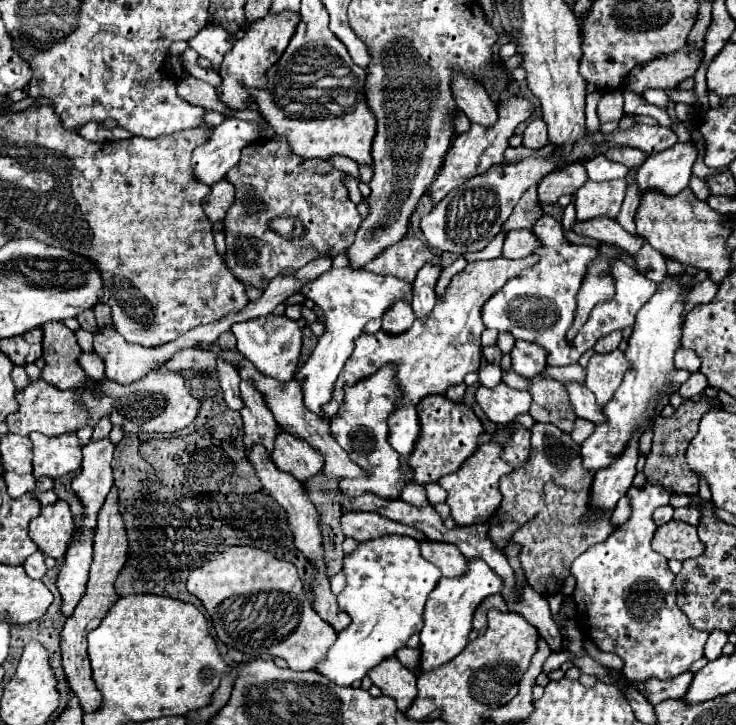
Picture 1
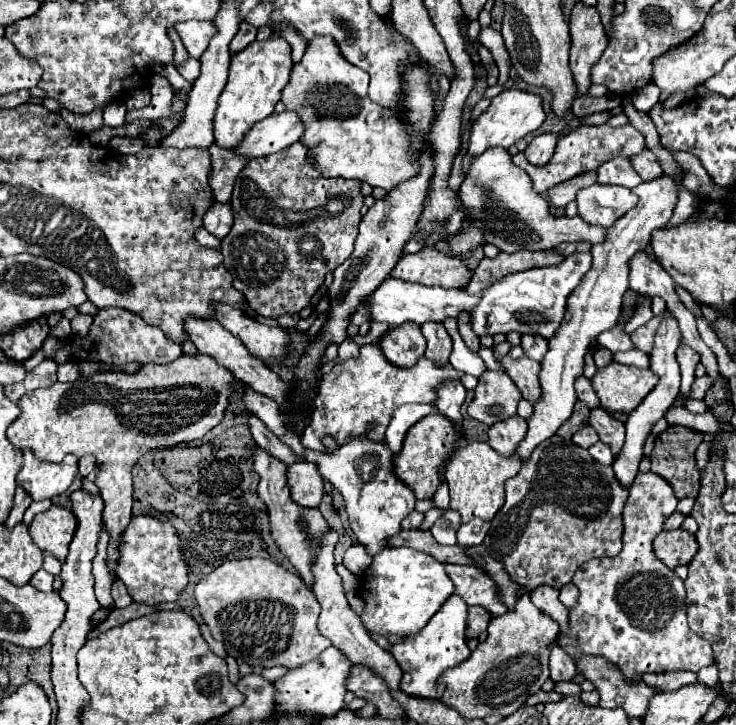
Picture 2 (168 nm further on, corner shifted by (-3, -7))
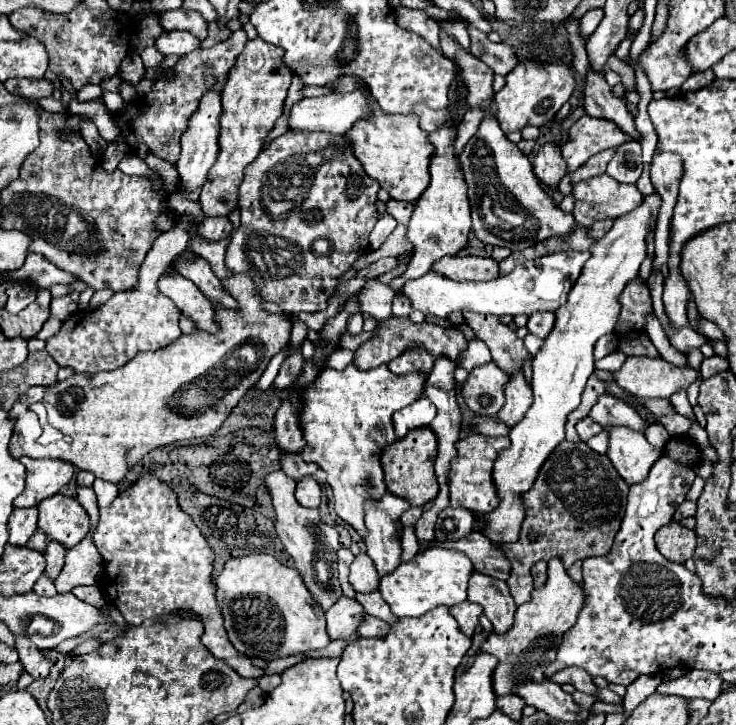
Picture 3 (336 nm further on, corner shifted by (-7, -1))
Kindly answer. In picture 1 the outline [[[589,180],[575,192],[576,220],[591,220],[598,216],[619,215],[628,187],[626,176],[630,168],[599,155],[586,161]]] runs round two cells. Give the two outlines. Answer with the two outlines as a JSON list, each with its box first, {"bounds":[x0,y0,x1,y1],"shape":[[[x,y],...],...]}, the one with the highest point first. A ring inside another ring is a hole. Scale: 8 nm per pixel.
[{"bounds":[585,155,630,182],"shape":[[[599,155],[586,161],[585,169],[590,180],[604,182],[615,179],[626,179],[630,175],[630,168],[624,164],[608,160],[606,156]]]},{"bounds":[575,179,627,220],"shape":[[[626,179],[604,182],[587,180],[575,192],[576,220],[591,220],[598,216],[616,219],[625,199],[627,187]]]}]

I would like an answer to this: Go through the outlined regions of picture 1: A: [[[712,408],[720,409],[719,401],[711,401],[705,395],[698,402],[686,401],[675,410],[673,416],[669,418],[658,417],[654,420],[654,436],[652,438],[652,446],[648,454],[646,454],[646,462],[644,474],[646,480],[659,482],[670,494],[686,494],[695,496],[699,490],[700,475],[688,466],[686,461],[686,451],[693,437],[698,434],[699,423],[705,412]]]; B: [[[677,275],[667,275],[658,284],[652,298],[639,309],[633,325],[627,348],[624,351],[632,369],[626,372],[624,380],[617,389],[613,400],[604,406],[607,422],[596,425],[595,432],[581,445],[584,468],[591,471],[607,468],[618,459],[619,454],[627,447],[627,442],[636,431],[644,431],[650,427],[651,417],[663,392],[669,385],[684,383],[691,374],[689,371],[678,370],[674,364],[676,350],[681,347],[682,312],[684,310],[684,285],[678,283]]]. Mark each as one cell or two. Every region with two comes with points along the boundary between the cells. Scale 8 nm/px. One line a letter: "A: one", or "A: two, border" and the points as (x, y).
A: one
B: one

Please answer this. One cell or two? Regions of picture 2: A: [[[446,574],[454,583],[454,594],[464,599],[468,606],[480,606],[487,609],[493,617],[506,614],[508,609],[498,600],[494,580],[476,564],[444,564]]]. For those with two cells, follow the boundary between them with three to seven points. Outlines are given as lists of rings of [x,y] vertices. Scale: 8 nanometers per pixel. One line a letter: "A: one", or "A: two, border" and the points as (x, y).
A: one

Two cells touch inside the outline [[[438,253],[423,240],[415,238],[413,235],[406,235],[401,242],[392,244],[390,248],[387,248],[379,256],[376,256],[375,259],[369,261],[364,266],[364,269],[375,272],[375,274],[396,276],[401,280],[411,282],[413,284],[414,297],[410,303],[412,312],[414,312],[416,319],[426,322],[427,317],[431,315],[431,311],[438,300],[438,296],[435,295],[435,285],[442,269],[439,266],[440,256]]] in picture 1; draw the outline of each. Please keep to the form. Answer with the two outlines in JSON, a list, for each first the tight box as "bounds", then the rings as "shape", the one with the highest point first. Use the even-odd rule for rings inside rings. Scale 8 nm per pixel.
[{"bounds":[364,235,439,283],"shape":[[[406,235],[401,242],[392,244],[390,248],[369,261],[364,269],[375,274],[396,276],[413,283],[419,270],[426,264],[439,266],[438,253],[423,240],[413,235]]]},{"bounds":[411,264,441,322],"shape":[[[426,264],[419,270],[416,280],[413,284],[413,297],[411,301],[412,312],[416,319],[426,322],[427,317],[431,315],[438,296],[435,295],[436,280],[441,273],[441,267],[434,264]]]}]

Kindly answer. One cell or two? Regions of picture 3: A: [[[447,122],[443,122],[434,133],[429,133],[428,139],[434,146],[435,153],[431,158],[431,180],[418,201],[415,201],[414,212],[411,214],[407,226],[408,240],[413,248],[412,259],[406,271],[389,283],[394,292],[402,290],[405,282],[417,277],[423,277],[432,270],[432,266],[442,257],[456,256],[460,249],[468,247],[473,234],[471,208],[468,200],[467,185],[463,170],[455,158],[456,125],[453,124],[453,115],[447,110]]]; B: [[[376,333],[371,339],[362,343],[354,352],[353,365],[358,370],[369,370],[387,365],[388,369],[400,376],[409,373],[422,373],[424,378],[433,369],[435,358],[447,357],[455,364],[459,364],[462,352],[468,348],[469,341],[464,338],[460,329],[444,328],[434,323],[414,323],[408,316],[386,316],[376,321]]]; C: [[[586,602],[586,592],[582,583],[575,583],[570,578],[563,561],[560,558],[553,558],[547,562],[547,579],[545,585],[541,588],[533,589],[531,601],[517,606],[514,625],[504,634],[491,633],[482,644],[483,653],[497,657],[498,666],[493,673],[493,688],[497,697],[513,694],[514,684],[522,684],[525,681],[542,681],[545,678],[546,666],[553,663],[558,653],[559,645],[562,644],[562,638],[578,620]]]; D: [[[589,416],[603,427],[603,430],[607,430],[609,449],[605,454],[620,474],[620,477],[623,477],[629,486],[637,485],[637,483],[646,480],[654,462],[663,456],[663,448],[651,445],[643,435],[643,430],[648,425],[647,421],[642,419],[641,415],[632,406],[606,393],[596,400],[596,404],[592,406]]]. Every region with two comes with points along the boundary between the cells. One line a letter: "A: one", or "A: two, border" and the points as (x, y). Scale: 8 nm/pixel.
A: one
B: two, border (434, 358), (423, 348), (415, 347), (402, 352), (386, 364)
C: one
D: two, border (607, 430), (612, 426), (625, 425), (642, 432)

